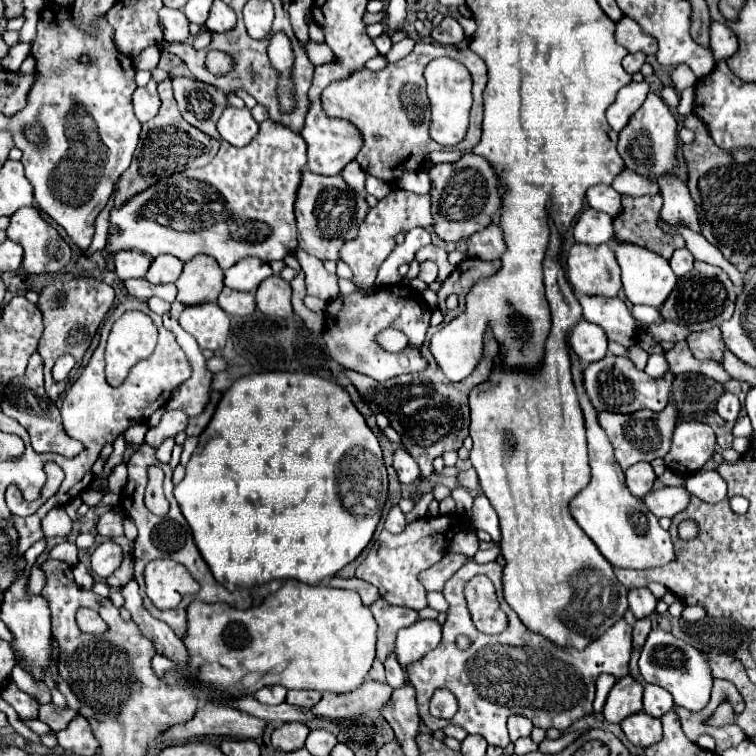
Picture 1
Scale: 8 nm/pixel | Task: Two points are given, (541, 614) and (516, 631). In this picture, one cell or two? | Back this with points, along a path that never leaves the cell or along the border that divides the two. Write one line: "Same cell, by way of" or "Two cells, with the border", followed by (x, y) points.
Two cells, with the border (503, 575), (503, 594), (505, 600), (511, 605), (511, 608), (518, 614), (522, 623), (530, 631), (539, 633), (560, 647), (584, 649)

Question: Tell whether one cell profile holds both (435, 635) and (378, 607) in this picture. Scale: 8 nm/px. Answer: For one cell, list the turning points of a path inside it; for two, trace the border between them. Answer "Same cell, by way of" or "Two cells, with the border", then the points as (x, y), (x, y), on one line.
Two cells, with the border (394, 652), (395, 640), (399, 630), (413, 625), (413, 622), (416, 622), (419, 618)

